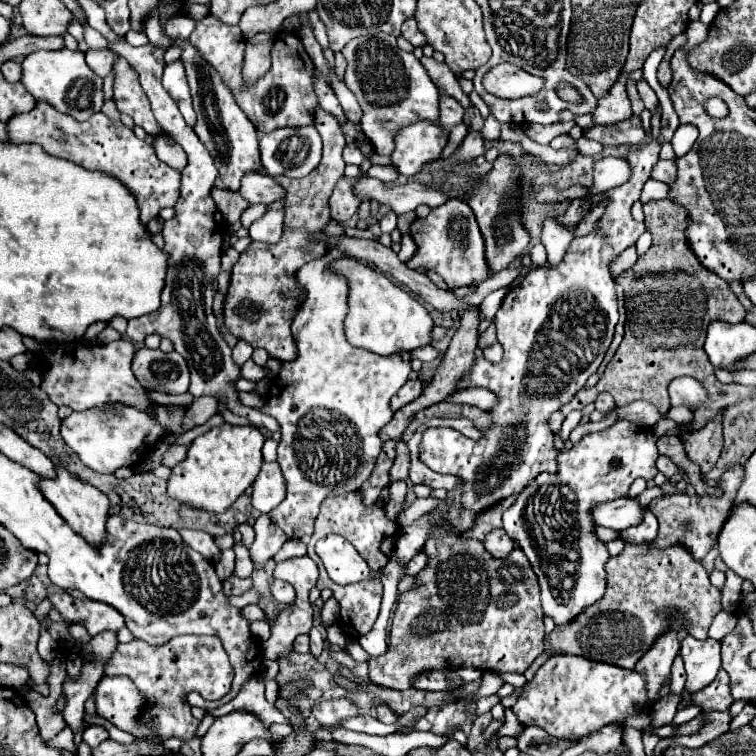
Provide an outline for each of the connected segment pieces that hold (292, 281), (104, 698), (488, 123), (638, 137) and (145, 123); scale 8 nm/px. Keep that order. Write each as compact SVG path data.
M317 107L315 109L315 127L323 139L323 159L321 159L321 165L307 177L303 179L281 179L281 177L275 177L279 179L279 183L285 187L287 191L287 197L285 197L285 223L283 223L283 235L277 243L261 243L261 241L253 241L239 257L239 261L235 263L233 271L231 271L231 285L229 285L229 291L225 295L225 307L223 307L223 319L225 319L225 325L227 329L237 337L237 339L245 339L247 343L251 343L253 347L263 347L267 349L267 353L273 357L273 359L279 359L279 361L293 361L297 357L297 345L295 345L295 339L291 335L291 323L295 319L295 311L301 307L301 303L305 301L305 289L297 283L297 271L313 261L313 259L319 259L325 251L327 251L327 243L321 241L321 239L315 239L317 233L323 233L325 227L329 225L331 221L331 211L329 211L329 197L331 197L331 191L335 187L335 183L339 181L339 177L343 177L343 169L345 169L345 163L343 163L343 157L341 157L341 151L345 147L345 137L343 137L343 131L339 127L339 121L335 115L327 113L323 107Z
M103 677L95 687L97 715L131 735L141 735L139 713L147 707L145 695L129 677Z
M491 111L485 120L483 129L481 129L482 137L487 141L492 141L500 137L500 123L495 119Z
M631 115L627 121L619 121L605 127L591 127L585 131L587 139L595 139L601 145L637 145L645 141L645 131L641 125L641 119L637 115Z
M121 57L115 63L115 97L117 109L121 113L127 113L133 117L135 125L143 127L149 135L157 135L159 123L155 123L155 117L151 115L151 107L147 107L147 97L143 95L143 89L139 87L139 79L135 71L131 71L131 65Z

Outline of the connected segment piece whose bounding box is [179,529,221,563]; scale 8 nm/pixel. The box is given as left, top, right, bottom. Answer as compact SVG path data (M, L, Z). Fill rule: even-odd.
M181 529L179 535L183 537L183 541L185 541L189 547L193 547L195 551L199 551L199 553L201 553L203 557L207 557L209 561L217 563L221 551L217 549L217 545L215 545L215 541L213 541L211 535L207 535L205 531L193 531L193 529Z

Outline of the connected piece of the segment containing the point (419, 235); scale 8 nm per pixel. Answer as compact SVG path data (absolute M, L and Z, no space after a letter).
M449 199L447 205L433 209L425 219L415 219L411 223L411 237L417 243L417 253L407 261L407 267L425 267L443 277L449 287L479 285L491 273L487 273L487 263L483 259L483 237L477 227L475 215L465 201Z

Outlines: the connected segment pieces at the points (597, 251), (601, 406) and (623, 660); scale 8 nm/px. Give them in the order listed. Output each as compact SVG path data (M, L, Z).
M657 47L645 61L643 65L643 73L645 73L645 81L651 85L651 89L655 91L657 99L659 99L659 105L661 105L661 135L659 139L651 139L649 143L641 145L639 149L635 151L629 151L625 155L625 161L629 163L631 167L631 179L615 189L609 189L605 191L605 199L607 199L607 207L605 207L605 213L599 217L599 221L595 223L595 229L585 235L585 237L575 237L563 257L563 261L553 267L553 269L535 269L531 273L525 275L525 279L517 285L517 287L511 287L511 291L505 295L497 315L495 315L495 325L497 325L497 341L501 343L503 347L503 359L499 363L491 363L487 361L485 357L481 359L475 359L471 371L467 371L467 375L463 375L463 379L457 383L459 389L471 389L471 387L485 387L489 389L491 393L495 393L497 397L497 403L491 407L491 425L489 429L483 433L483 437L479 441L471 441L467 439L465 435L462 435L455 429L427 429L423 433L423 439L421 439L421 445L419 445L419 461L423 461L427 467L437 473L449 473L449 475L455 475L461 479L463 485L451 489L445 497L445 501L433 509L431 513L423 515L421 519L417 519L413 525L409 527L403 527L401 529L401 535L397 539L397 549L395 549L395 557L389 559L384 567L384 573L377 571L371 572L366 561L359 555L355 547L351 545L344 537L336 534L327 535L323 539L319 539L317 543L323 543L319 545L319 551L317 555L321 557L329 577L337 583L337 585L347 585L347 583L356 583L367 579L369 577L378 577L380 581L383 581L383 598L379 616L377 617L377 623L373 625L373 631L363 635L358 639L361 643L361 647L371 655L371 657L379 657L383 655L383 651L387 651L387 631L388 620L390 612L393 608L398 596L397 581L399 577L403 577L403 565L399 563L407 563L413 555L417 555L423 547L425 547L425 541L429 539L429 535L433 533L433 529L441 523L447 523L451 533L455 535L461 535L469 529L473 529L475 525L475 519L489 507L501 503L503 499L515 495L515 493L521 493L529 481L533 481L539 473L543 471L549 471L549 473L555 473L557 471L557 449L553 447L553 433L547 425L549 421L549 415L553 411L559 411L565 403L569 403L573 399L573 395L585 387L585 381L589 379L589 375L593 375L609 345L611 345L611 339L613 339L613 329L617 325L617 319L619 319L619 313L617 313L617 295L615 295L615 281L613 281L613 275L609 271L609 263L623 251L627 249L629 245L633 245L639 235L645 231L645 225L643 223L637 223L633 217L631 217L631 207L635 201L639 201L641 197L641 191L643 191L643 185L645 181L649 179L649 173L651 173L651 167L657 163L659 159L659 151L661 151L661 145L663 143L669 143L675 129L679 127L679 117L671 105L671 99L669 99L669 93L665 87L659 85L657 81L657 67L661 63L665 55L665 47Z
M601 393L601 395L597 397L597 401L595 401L595 409L601 411L601 413L609 413L611 409L615 409L615 401L613 401L613 397L607 395L607 393Z
M627 543L623 553L607 561L605 571L607 571L605 597L599 603L591 605L583 615L579 615L575 623L569 623L567 627L557 627L551 633L549 639L551 639L551 645L555 647L555 653L581 655L591 661L603 661L603 663L617 665L621 669L633 669L635 663L653 647L657 637L661 637L671 627L671 619L663 619L663 617L679 613L685 619L687 633L693 635L695 639L705 641L711 621L721 611L719 589L711 585L705 567L699 561L691 559L691 553L685 547L669 547L665 551L651 551L649 543L643 543L643 545Z

